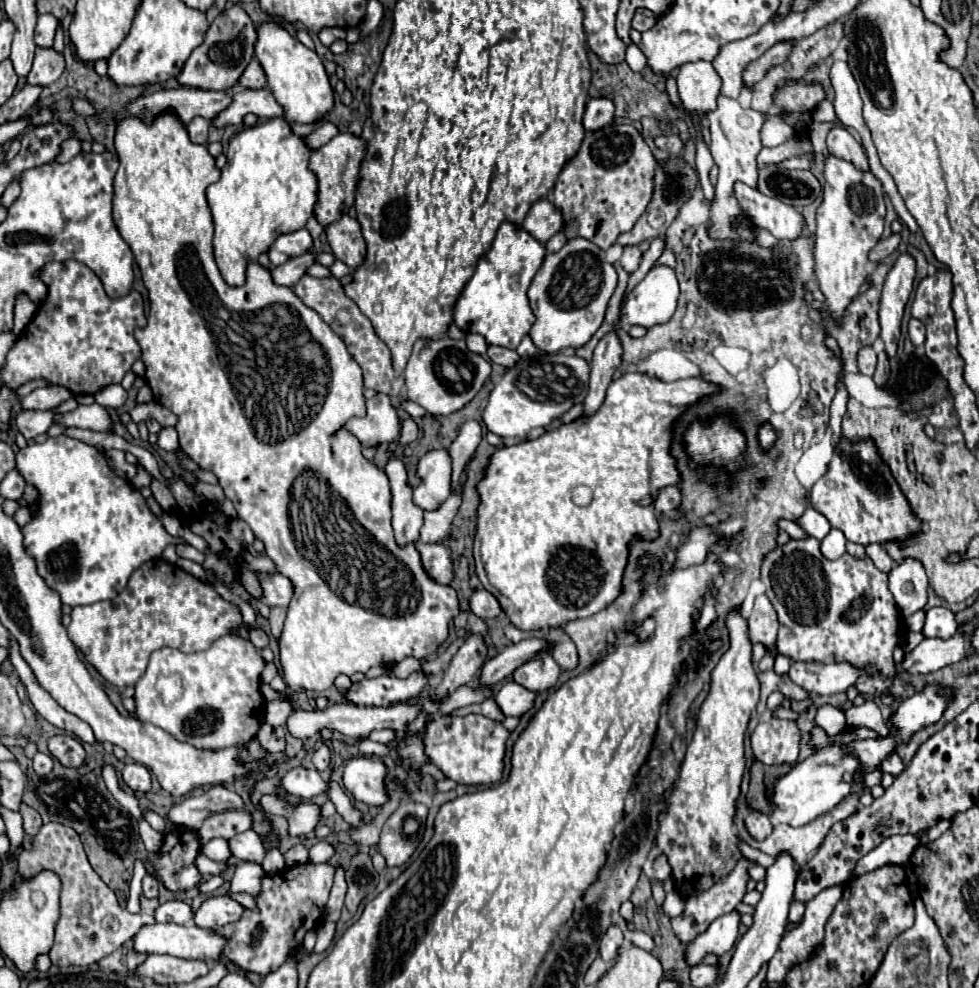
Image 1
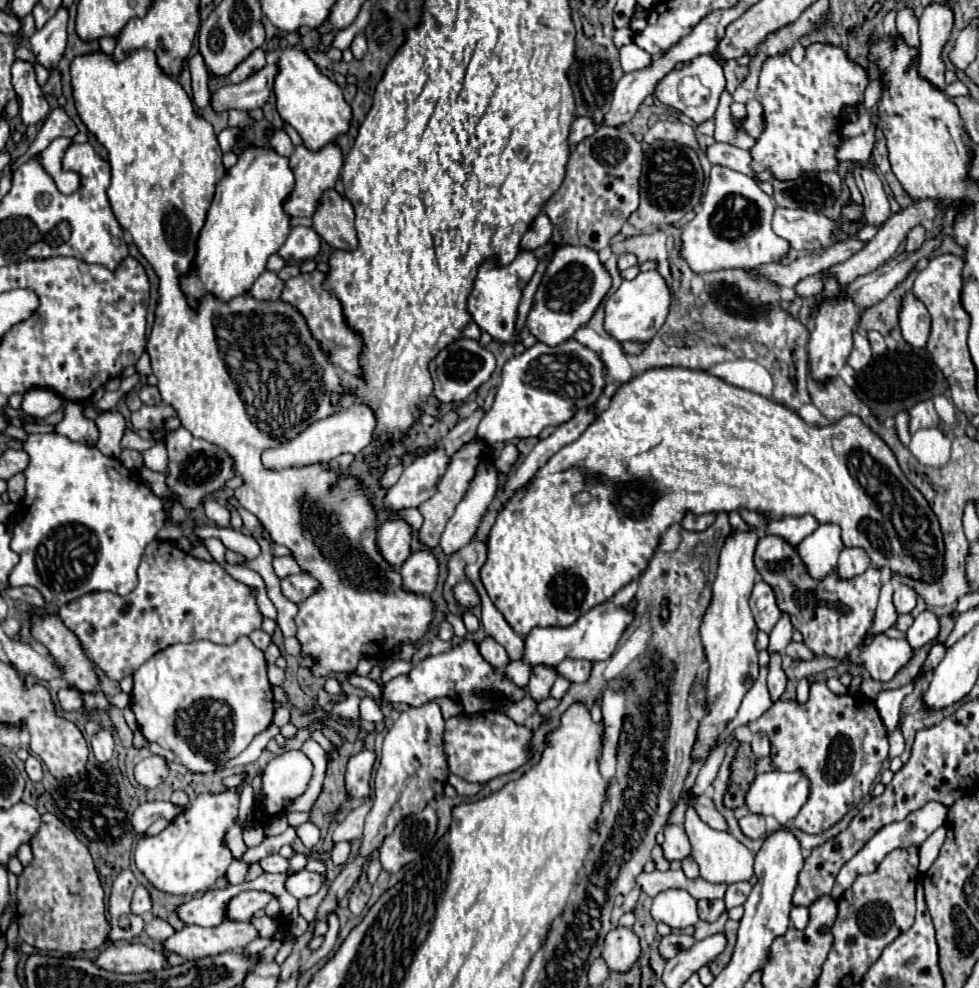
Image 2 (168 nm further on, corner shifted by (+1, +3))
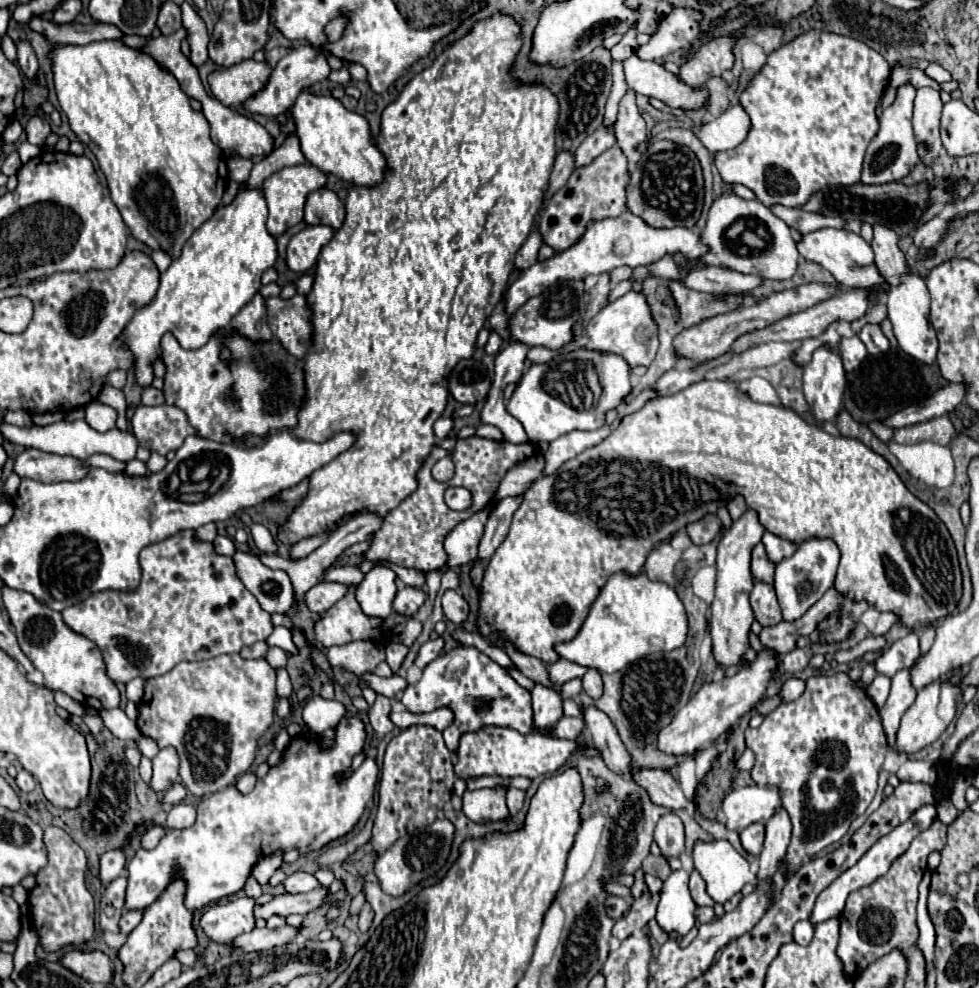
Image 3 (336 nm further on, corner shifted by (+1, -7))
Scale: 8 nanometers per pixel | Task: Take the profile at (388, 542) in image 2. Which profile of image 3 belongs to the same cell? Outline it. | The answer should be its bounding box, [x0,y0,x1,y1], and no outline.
[356,566,396,618]

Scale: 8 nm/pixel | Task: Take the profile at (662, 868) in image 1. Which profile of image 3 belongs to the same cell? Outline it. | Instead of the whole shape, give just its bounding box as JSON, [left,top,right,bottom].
[654,812,684,856]

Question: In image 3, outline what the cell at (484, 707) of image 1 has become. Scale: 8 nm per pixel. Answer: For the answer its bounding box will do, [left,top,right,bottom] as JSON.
[550,716,584,738]

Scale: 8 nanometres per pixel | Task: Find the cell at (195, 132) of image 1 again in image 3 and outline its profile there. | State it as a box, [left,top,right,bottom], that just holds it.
[180,2,210,66]

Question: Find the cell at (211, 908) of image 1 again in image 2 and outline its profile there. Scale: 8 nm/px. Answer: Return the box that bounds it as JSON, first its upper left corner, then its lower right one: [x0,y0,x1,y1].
[226,890,272,920]

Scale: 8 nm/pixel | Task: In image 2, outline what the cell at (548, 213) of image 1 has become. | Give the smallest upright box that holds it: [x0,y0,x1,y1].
[522,212,552,250]

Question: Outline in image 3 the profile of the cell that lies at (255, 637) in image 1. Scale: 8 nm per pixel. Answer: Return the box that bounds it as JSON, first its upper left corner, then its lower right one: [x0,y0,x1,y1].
[240,642,268,660]

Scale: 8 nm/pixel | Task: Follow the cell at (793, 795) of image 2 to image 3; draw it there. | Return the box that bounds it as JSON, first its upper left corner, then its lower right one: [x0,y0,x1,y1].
[720,786,782,832]

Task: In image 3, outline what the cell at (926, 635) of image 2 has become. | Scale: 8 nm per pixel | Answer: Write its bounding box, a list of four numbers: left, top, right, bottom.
[874,632,920,678]

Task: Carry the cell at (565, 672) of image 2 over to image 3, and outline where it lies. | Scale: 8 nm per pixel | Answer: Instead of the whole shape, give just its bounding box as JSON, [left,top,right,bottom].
[582,668,604,700]

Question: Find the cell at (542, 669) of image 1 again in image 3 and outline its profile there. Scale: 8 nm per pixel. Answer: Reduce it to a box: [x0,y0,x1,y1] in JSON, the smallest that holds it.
[532,684,564,734]

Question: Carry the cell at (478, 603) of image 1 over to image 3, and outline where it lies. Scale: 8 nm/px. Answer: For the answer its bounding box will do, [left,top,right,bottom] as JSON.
[442,590,468,626]

